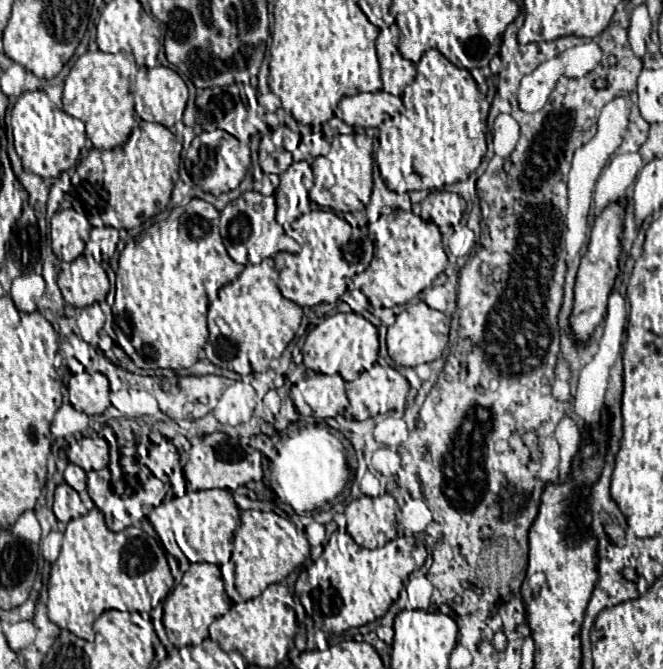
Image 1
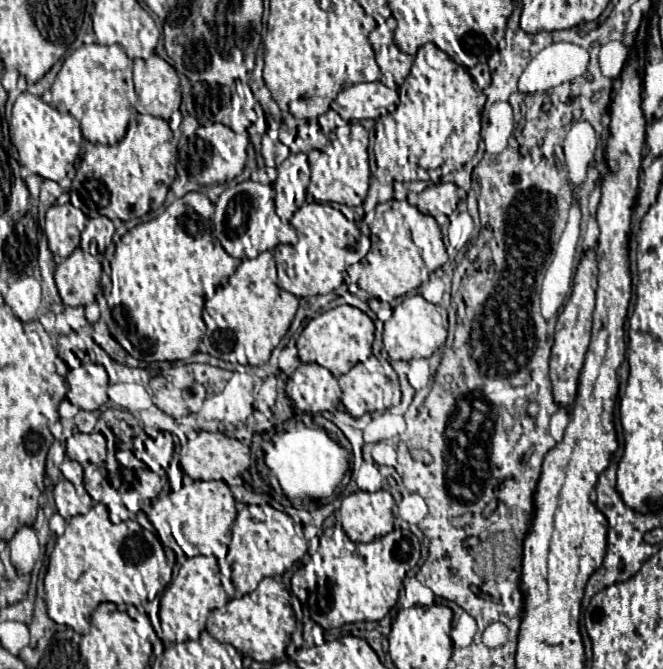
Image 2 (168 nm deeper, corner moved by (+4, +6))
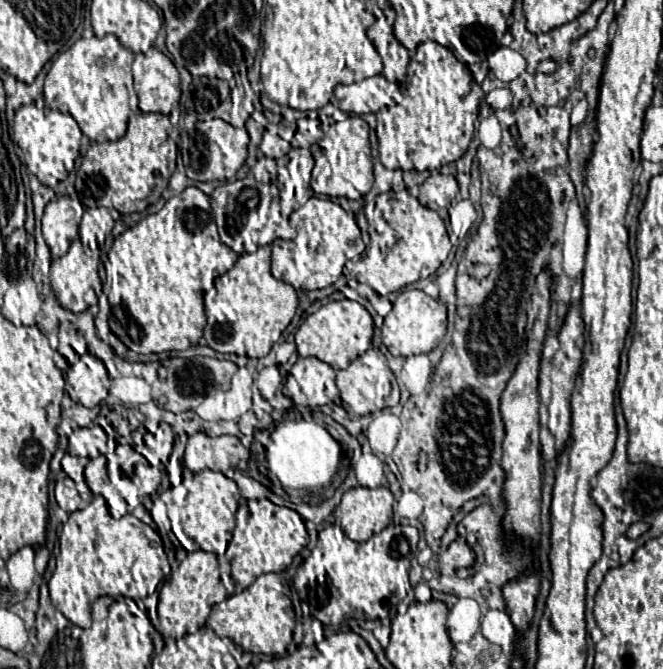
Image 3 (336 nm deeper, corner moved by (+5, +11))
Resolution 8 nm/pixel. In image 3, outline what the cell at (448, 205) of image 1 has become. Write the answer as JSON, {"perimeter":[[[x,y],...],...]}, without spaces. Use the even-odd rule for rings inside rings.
{"perimeter":[[[436,173],[420,186],[419,202],[433,210],[447,208],[459,191],[458,182],[452,175]]]}

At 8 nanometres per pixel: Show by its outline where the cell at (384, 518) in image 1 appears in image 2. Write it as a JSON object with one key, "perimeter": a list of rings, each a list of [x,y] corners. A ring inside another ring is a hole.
{"perimeter":[[[386,490],[354,492],[342,500],[342,528],[352,542],[372,542],[394,528],[394,498]]]}

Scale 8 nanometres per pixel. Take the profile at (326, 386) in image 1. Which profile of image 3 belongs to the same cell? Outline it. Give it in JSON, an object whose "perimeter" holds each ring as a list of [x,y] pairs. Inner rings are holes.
{"perimeter":[[[298,351],[297,363],[291,369],[291,375],[301,385],[301,391],[307,395],[309,405],[327,405],[337,399],[339,389],[335,385],[335,369],[317,357],[301,357]]]}

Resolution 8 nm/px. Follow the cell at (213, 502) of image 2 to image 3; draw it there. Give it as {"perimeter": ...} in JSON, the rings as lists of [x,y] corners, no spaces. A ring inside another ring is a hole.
{"perimeter":[[[183,466],[182,479],[179,485],[173,486],[168,478],[169,473],[164,469],[161,485],[152,500],[164,502],[167,505],[175,505],[177,511],[181,511],[181,525],[185,533],[203,549],[217,555],[223,555],[227,549],[227,543],[231,539],[231,533],[235,529],[235,511],[239,501],[239,489],[233,479],[225,477],[219,471],[201,471],[192,473]]]}

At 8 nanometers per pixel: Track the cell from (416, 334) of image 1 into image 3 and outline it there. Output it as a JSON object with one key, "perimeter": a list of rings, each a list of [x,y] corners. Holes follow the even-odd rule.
{"perimeter":[[[407,289],[395,299],[393,309],[385,317],[385,323],[381,327],[381,339],[391,355],[407,357],[407,355],[433,351],[443,341],[445,329],[447,329],[447,307],[445,307],[445,303],[425,295],[419,289]]]}

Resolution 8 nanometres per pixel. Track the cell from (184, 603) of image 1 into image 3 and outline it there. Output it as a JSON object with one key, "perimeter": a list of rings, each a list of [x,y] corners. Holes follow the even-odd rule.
{"perimeter":[[[201,549],[195,553],[187,553],[179,569],[165,579],[158,593],[157,611],[161,625],[160,633],[163,637],[182,638],[187,633],[199,631],[205,625],[211,607],[227,597],[227,591],[219,579],[217,555]]]}

